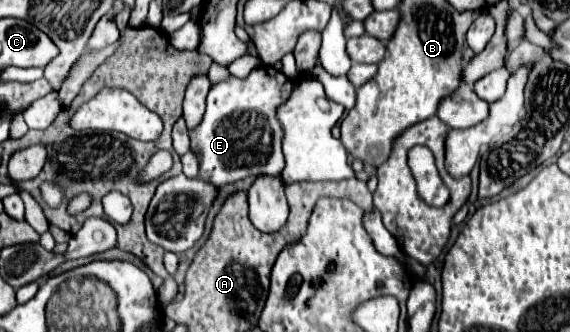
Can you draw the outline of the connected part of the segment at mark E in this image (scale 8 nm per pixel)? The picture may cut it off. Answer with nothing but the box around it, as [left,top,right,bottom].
[189,65,291,187]

